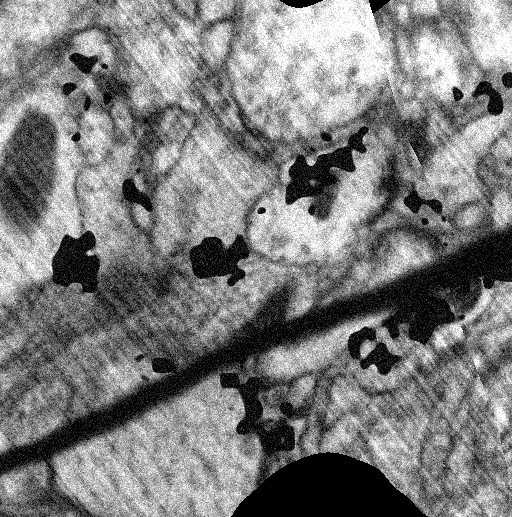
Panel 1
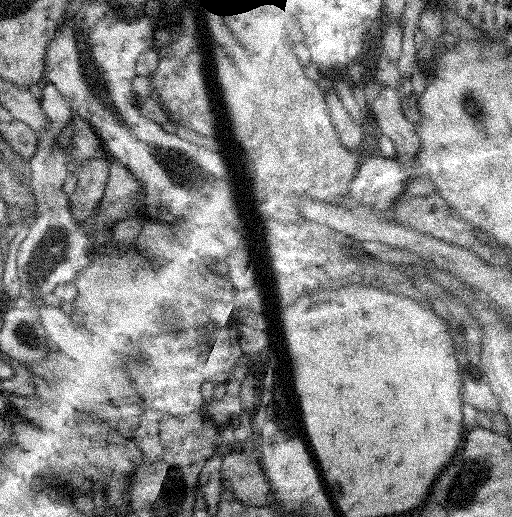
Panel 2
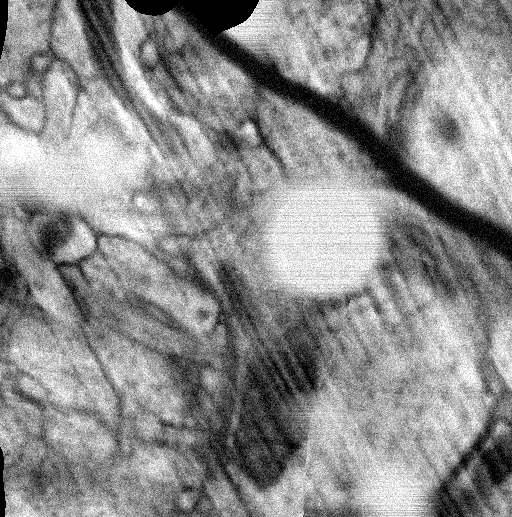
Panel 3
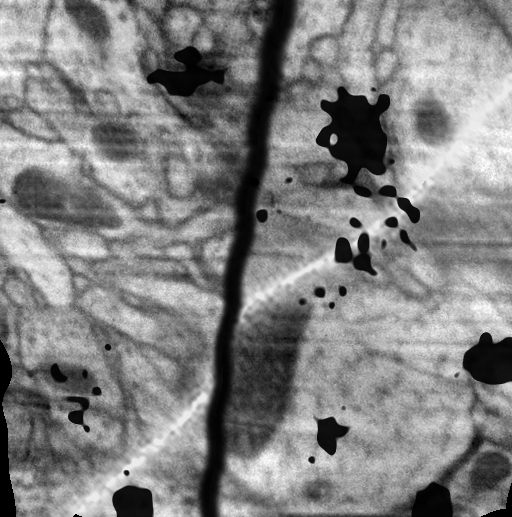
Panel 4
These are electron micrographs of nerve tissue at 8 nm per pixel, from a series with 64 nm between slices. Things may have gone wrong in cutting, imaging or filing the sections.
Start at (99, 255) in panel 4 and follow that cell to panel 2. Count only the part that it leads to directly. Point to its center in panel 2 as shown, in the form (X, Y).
(56, 250)

